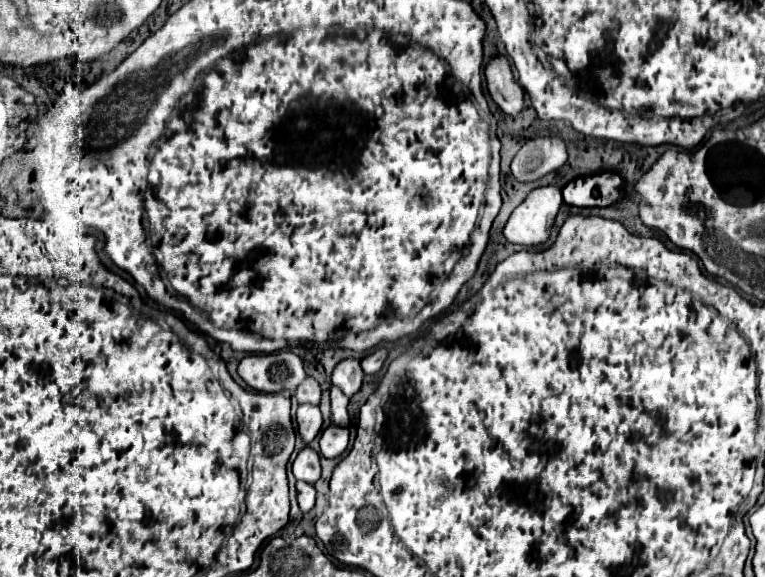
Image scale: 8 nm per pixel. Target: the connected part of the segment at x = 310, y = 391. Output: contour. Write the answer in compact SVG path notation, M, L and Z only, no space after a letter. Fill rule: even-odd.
M306 377L302 381L302 385L298 385L298 389L296 389L296 399L300 405L304 405L304 403L318 405L320 403L320 385L312 377Z

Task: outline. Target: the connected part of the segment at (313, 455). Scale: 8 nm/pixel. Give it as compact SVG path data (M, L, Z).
M304 447L292 463L292 473L300 481L316 483L320 479L320 455L314 449Z

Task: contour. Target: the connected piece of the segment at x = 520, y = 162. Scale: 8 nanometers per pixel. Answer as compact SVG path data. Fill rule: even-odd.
M538 137L526 141L512 161L512 175L520 183L536 181L566 163L566 147L558 137Z

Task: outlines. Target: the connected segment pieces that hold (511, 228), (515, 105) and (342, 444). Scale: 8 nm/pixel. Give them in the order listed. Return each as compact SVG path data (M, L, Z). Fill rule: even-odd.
M548 185L534 189L510 215L504 227L506 241L514 245L542 245L550 237L550 227L560 205L562 193L558 187Z
M494 57L488 63L486 81L494 103L508 117L518 117L524 109L524 89L514 81L506 57Z
M330 425L328 429L322 431L320 435L320 453L326 459L336 459L340 457L348 447L348 429L346 427L336 427Z

